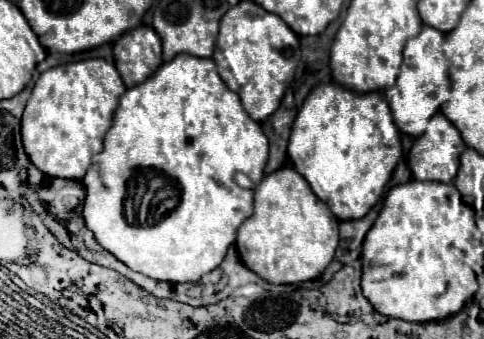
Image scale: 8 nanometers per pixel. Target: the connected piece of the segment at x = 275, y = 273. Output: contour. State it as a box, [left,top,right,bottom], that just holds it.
[237,168,339,284]

